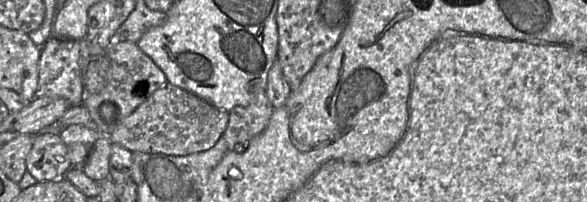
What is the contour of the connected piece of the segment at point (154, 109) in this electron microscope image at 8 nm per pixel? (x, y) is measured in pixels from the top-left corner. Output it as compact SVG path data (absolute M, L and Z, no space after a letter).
M166 83L128 116L110 135L111 143L133 152L185 156L212 148L222 137L229 112L173 84Z

